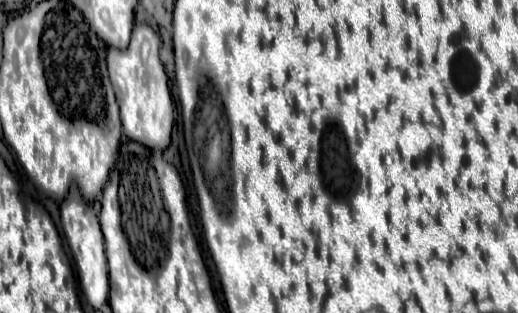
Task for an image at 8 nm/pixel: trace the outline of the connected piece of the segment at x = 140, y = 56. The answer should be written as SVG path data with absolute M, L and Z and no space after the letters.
M136 24L132 30L132 40L126 50L108 50L108 74L116 92L120 106L122 132L126 138L146 146L166 150L174 126L174 106L168 88L168 78L164 66L158 58L160 36L146 24Z

